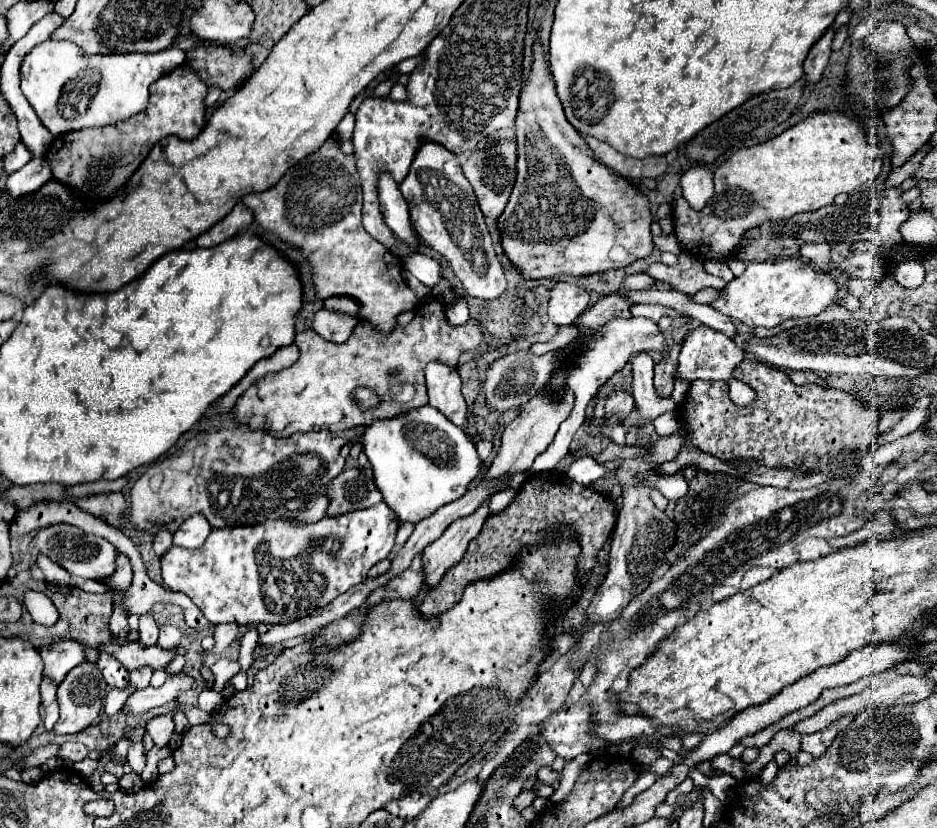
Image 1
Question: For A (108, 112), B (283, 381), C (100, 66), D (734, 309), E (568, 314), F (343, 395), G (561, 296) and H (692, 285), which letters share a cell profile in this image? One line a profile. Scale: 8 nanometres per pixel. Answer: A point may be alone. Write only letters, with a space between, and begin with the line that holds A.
A C
B F
D
E G
H

